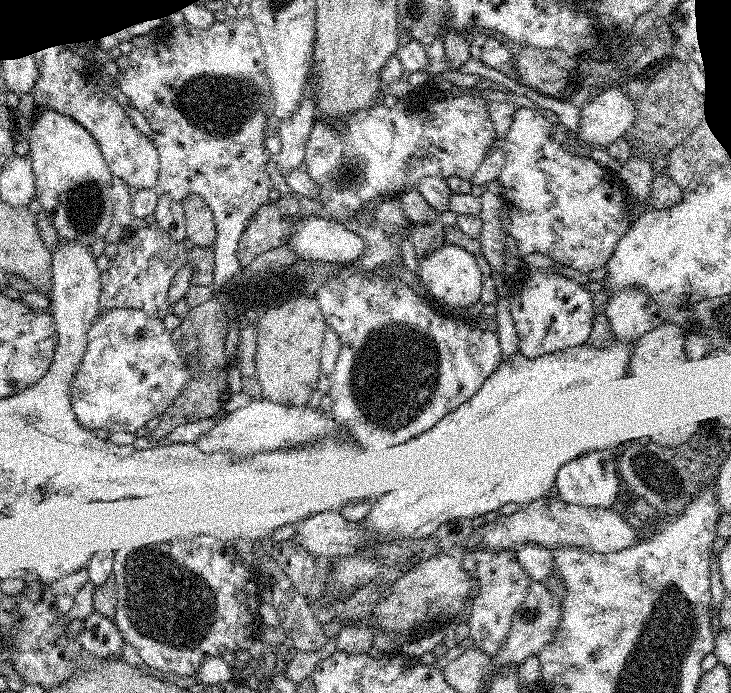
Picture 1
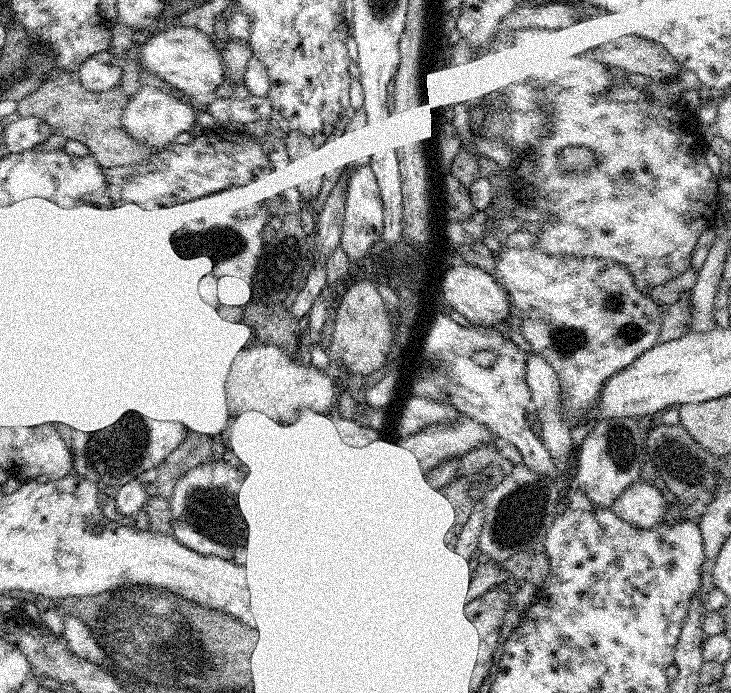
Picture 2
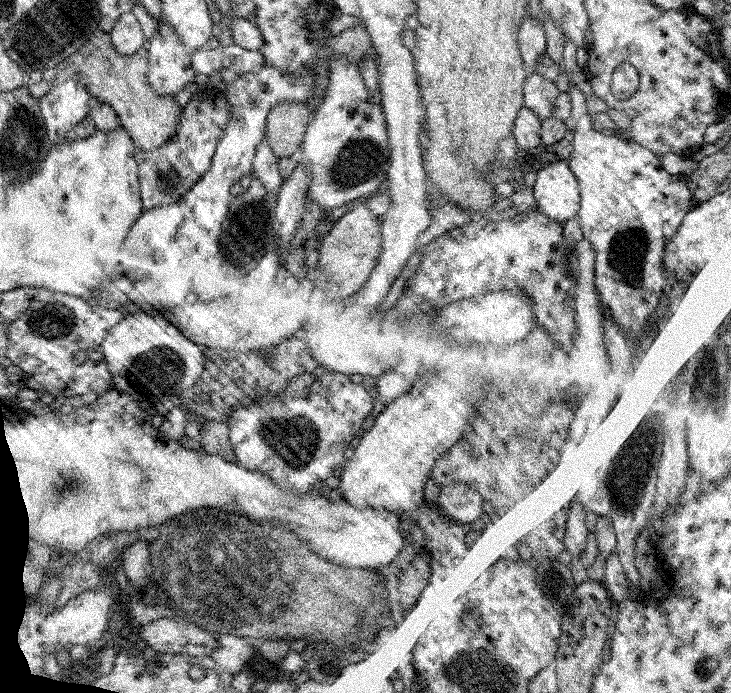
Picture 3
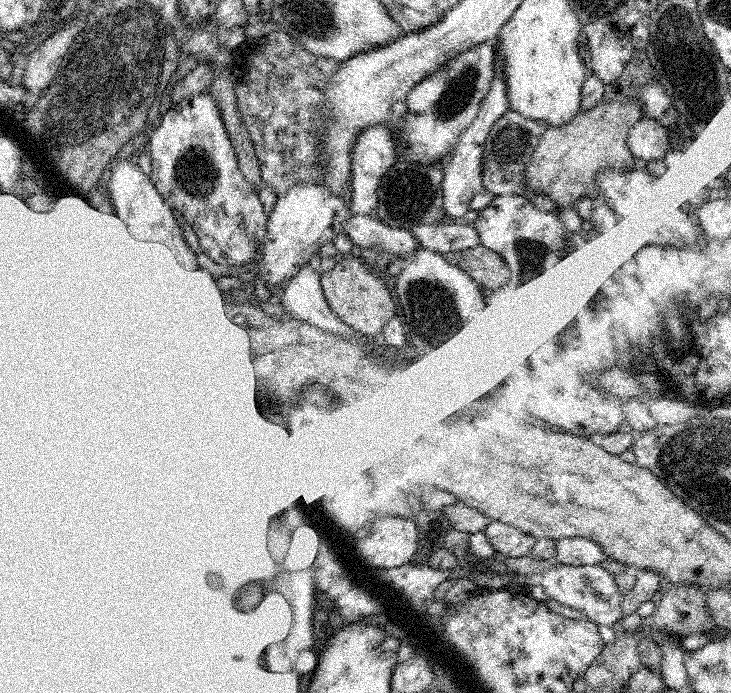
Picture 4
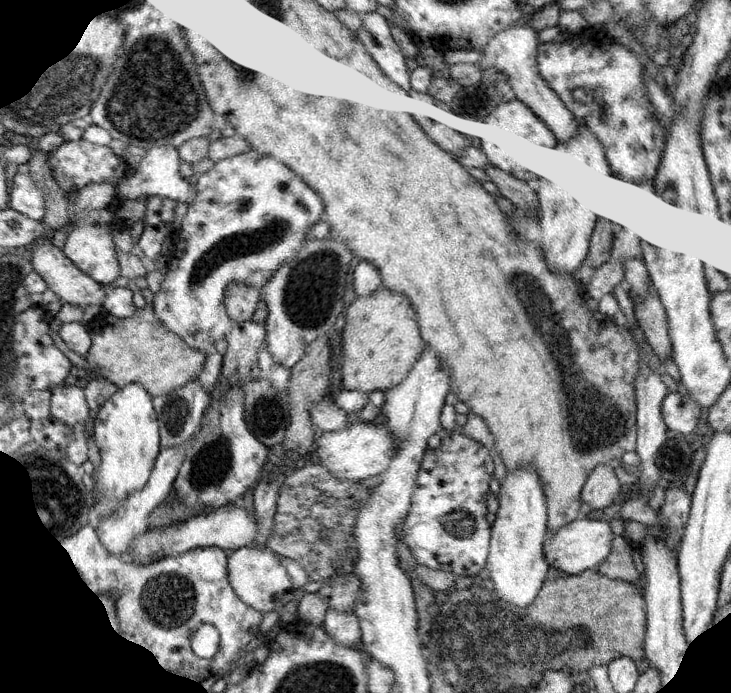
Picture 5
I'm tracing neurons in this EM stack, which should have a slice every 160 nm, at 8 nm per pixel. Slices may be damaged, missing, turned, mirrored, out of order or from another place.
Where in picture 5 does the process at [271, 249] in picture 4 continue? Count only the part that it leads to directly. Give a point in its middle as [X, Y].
[357, 454]

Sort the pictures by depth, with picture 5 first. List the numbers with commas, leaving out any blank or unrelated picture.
5, 4, 3, 2, 1

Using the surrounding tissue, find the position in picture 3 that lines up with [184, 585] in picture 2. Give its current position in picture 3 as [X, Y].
[239, 508]

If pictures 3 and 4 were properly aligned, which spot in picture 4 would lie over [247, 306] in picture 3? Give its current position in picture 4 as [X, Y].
[351, 161]

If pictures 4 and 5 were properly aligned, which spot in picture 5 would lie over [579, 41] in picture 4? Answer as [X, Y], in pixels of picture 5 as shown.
[95, 449]

